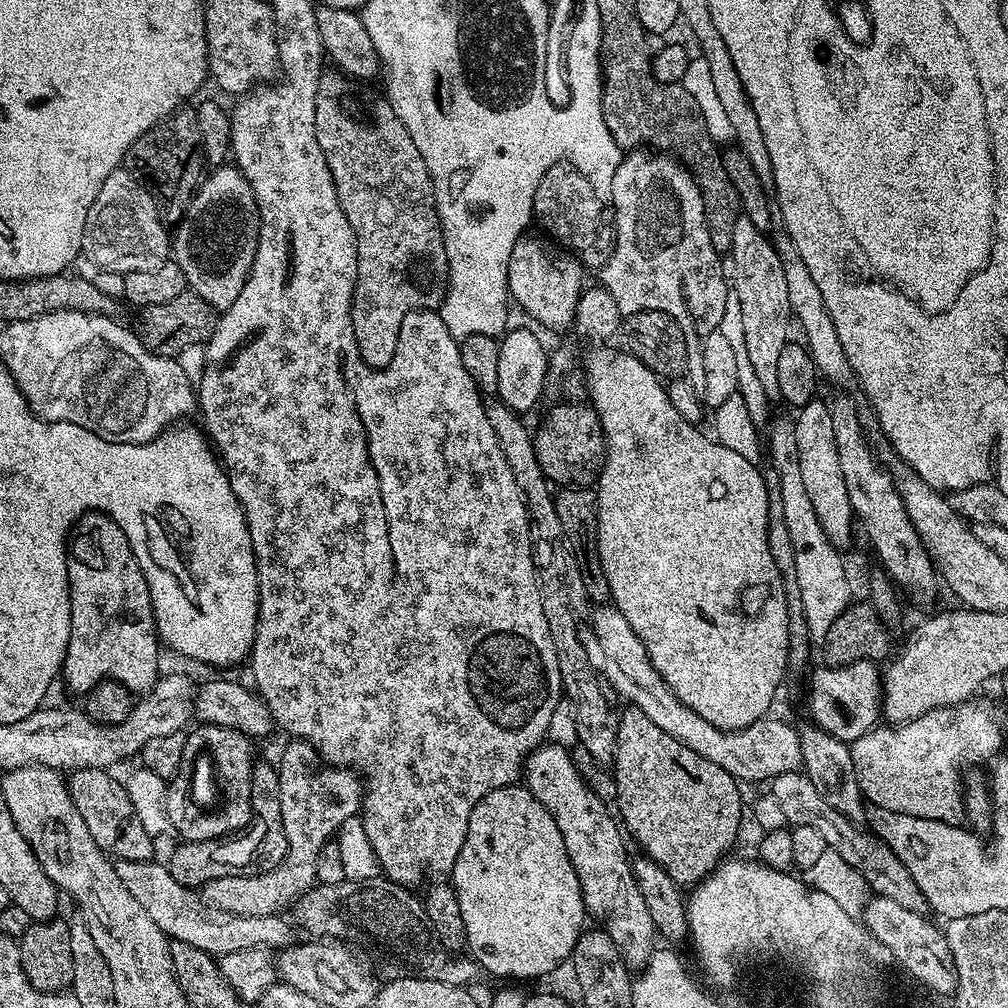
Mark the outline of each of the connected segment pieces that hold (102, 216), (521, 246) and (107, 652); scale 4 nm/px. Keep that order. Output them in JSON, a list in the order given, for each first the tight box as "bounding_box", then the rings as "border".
[{"bounding_box":[82,166,170,274],"border":[[[124,166],[115,168],[110,178],[102,182],[102,190],[98,190],[98,198],[94,198],[90,214],[86,218],[82,252],[85,257],[88,255],[90,263],[97,264],[104,272],[127,274],[138,270],[158,270],[158,266],[167,264],[170,260],[170,232],[169,229],[168,232],[164,229],[164,224],[160,221],[160,208],[156,205],[157,197],[153,189],[135,171],[127,172],[126,169]]]},{"bounding_box":[508,234,586,329],"border":[[[525,234],[518,242],[514,242],[514,250],[510,250],[508,290],[511,299],[515,303],[517,300],[538,323],[548,328],[571,329],[576,319],[580,294],[586,288],[585,269],[571,251],[540,236]]]},{"bounding_box":[62,512,161,698],"border":[[[85,512],[79,520],[76,521],[70,533],[70,555],[68,558],[68,593],[70,594],[70,642],[66,646],[66,658],[62,669],[62,684],[72,692],[77,692],[80,698],[88,696],[93,688],[98,687],[104,680],[116,680],[126,687],[133,694],[147,694],[151,692],[156,684],[158,677],[161,675],[161,643],[158,635],[152,630],[152,620],[148,620],[148,592],[144,590],[145,579],[143,569],[138,558],[130,554],[130,542],[124,544],[126,534],[120,529],[119,523],[113,520],[104,512]]]}]

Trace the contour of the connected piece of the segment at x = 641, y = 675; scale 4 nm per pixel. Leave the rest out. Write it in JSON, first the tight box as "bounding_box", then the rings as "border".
{"bounding_box":[583,603,801,782],"border":[[[611,603],[601,604],[593,607],[591,612],[592,633],[589,636],[587,633],[583,637],[584,649],[590,662],[596,667],[597,672],[611,684],[613,693],[617,697],[625,696],[631,707],[642,710],[642,714],[646,718],[650,718],[650,722],[654,722],[654,726],[666,730],[666,734],[670,734],[670,738],[678,738],[678,742],[690,746],[690,750],[694,750],[694,754],[702,754],[702,758],[714,762],[714,766],[722,766],[722,770],[726,770],[737,782],[745,782],[744,780],[768,782],[774,776],[781,776],[784,772],[795,772],[801,767],[800,736],[791,723],[779,718],[765,718],[754,722],[749,728],[743,728],[737,732],[727,732],[721,728],[710,726],[710,722],[706,722],[706,718],[702,718],[702,714],[694,714],[694,710],[686,707],[672,693],[672,687],[660,677],[658,670],[654,670],[654,666],[646,654],[646,646],[642,642],[642,638],[638,638],[638,634],[634,634],[634,626],[630,626],[630,622],[626,622],[626,618],[622,618],[622,614],[615,606]]]}

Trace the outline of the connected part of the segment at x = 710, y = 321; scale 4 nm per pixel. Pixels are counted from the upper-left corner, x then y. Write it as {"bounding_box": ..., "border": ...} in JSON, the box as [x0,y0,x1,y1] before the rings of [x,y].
{"bounding_box":[602,150,730,389],"border":[[[632,150],[627,153],[628,156],[616,169],[611,173],[614,178],[614,186],[612,187],[612,199],[610,207],[616,211],[614,223],[616,226],[616,245],[614,246],[614,254],[610,258],[610,262],[606,262],[606,266],[602,270],[603,287],[607,288],[608,292],[614,298],[614,302],[618,302],[618,310],[621,317],[627,318],[636,312],[664,312],[670,318],[674,318],[678,322],[678,326],[682,330],[682,334],[686,338],[686,346],[688,347],[688,370],[686,379],[693,389],[703,389],[706,382],[706,366],[702,366],[702,350],[706,338],[710,338],[712,332],[717,331],[722,322],[723,315],[726,311],[727,296],[730,291],[730,280],[726,275],[726,268],[720,265],[721,253],[714,246],[712,235],[708,229],[710,217],[708,209],[704,206],[704,194],[701,192],[701,187],[697,177],[675,155],[669,154],[664,150]]]}

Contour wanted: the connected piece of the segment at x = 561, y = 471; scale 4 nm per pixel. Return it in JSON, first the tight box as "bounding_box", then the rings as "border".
{"bounding_box":[534,402,604,486],"border":[[[561,402],[557,408],[552,408],[548,412],[548,417],[540,424],[540,429],[535,429],[534,439],[536,441],[536,457],[538,458],[538,466],[542,466],[545,476],[548,477],[549,481],[556,486],[592,486],[595,485],[596,481],[600,479],[600,472],[604,469],[604,431],[600,425],[600,419],[594,409],[591,408],[587,403],[569,403]]]}

